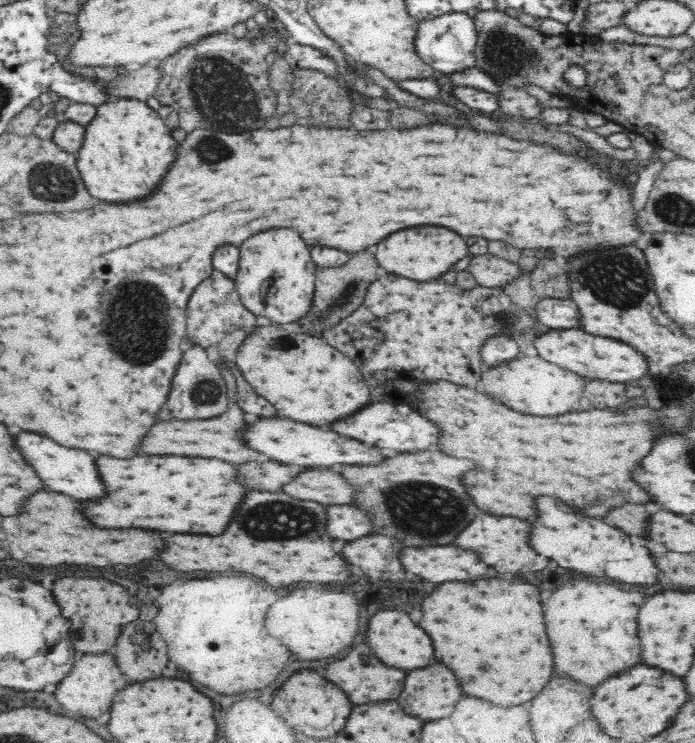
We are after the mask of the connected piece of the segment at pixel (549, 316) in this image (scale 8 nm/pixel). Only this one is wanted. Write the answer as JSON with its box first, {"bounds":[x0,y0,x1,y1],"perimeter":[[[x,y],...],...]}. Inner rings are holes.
{"bounds":[534,298,582,330],"perimeter":[[[542,298],[538,303],[534,312],[539,324],[562,330],[580,329],[582,326],[582,317],[579,317],[577,303],[572,298]]]}

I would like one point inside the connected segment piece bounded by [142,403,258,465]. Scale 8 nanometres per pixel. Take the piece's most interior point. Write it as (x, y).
(224, 436)

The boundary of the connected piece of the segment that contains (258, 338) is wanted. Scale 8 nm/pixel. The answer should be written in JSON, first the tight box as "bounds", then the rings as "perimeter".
{"bounds":[230,322,374,426],"perimeter":[[[263,322],[258,332],[250,334],[242,346],[230,352],[236,368],[260,396],[268,398],[278,408],[280,414],[286,418],[292,414],[292,420],[324,426],[344,420],[374,402],[360,368],[346,354],[318,336],[290,332],[290,328]]]}

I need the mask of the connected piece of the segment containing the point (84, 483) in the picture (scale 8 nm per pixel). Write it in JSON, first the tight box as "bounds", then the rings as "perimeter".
{"bounds":[20,434,108,498],"perimeter":[[[20,434],[20,448],[28,462],[38,470],[42,480],[56,492],[70,494],[74,498],[106,498],[108,488],[100,478],[96,460],[90,452],[78,448],[64,448],[54,440],[40,434]]]}

